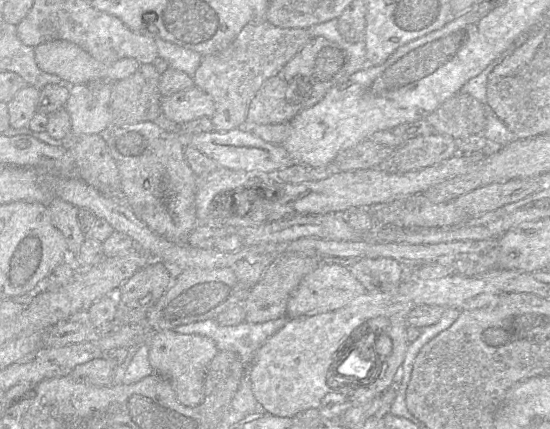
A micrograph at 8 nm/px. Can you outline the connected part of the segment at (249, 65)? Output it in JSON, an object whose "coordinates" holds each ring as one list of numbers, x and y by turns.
{"coordinates":[[264,20,245,25,224,49,203,56,194,76,194,86,207,93,215,105,211,118,214,131,243,128,250,102,270,77,276,75,310,39,303,28,281,28]]}

